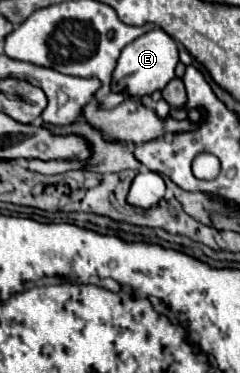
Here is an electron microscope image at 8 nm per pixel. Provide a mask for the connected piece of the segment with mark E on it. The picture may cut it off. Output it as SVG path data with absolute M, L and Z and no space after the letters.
M154 27L152 31L144 33L136 41L132 41L120 55L118 67L114 71L114 91L126 91L130 97L144 97L152 95L158 89L164 89L170 79L174 79L174 67L178 63L178 45L176 41L162 31L160 27Z

